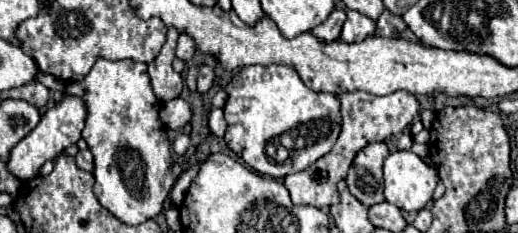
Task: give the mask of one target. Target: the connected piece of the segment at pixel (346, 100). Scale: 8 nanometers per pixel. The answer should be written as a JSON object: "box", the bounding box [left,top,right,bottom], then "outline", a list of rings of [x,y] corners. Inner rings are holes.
{"box":[284,91,418,207],"outline":[[[352,91],[352,95],[350,93],[340,95],[340,103],[342,103],[342,133],[340,133],[336,145],[332,147],[332,151],[328,155],[324,155],[322,159],[318,159],[308,169],[284,177],[284,185],[290,191],[294,205],[330,207],[330,205],[338,203],[336,185],[340,179],[346,177],[358,151],[362,147],[366,147],[368,143],[380,143],[380,141],[388,139],[390,135],[402,133],[414,119],[414,115],[418,113],[418,101],[408,91],[394,91],[384,97],[370,95],[366,91]]]}

